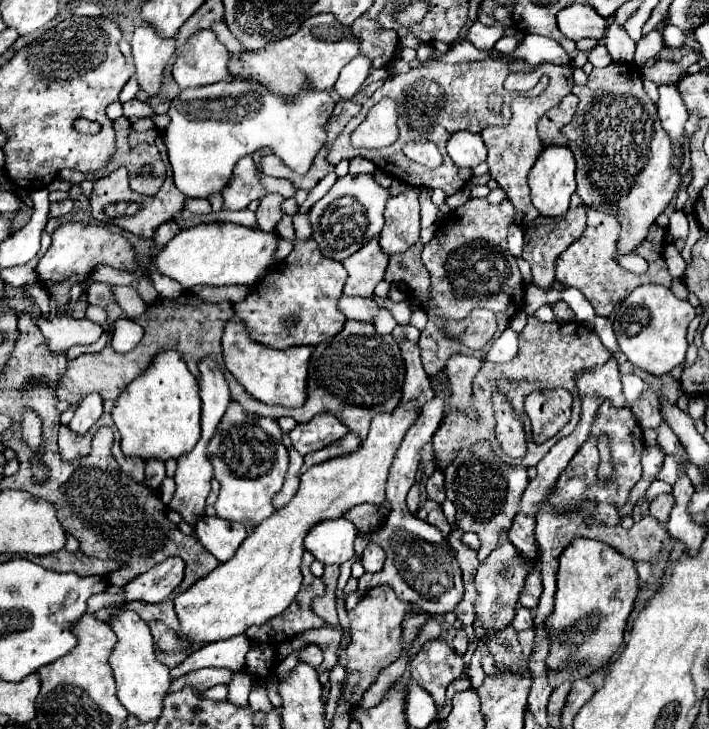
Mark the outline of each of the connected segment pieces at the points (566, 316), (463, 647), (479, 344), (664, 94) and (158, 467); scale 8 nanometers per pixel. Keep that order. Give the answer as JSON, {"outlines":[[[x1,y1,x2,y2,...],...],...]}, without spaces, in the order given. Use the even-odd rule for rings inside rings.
{"outlines":[[[557,301,557,303,553,305,553,311,555,311,555,317,557,317,559,321,571,321,571,319,575,319,575,313,571,311,571,307,569,307,565,301]],[[459,629,457,635,455,635,455,639,453,639,453,649,455,649,459,655,463,655,463,653,467,651,467,647,469,647,467,631,465,631,465,629]],[[475,309,467,319,455,323,447,323,445,325,447,333,451,337,461,339,467,347,471,349,483,349,495,335,497,329,497,321,495,315,487,309]],[[677,83,659,85,657,109,659,109,659,117,661,117,665,131,671,135,671,139,679,147,683,141,683,125,685,125,689,113,687,113,687,107,683,107,683,99,679,95]],[[149,459,147,465,145,465,145,485,149,489,157,491,163,477,165,477,165,463,157,461,157,459]]]}

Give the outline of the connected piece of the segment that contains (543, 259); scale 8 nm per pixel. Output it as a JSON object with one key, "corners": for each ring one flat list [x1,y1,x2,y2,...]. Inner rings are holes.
{"corners":[[575,193,571,197,571,207,563,217,537,217,525,227,525,247,523,247,523,259,531,265,533,273,533,285,539,289,551,289,555,281,555,259,559,253,563,253,573,241,577,241,583,231,585,231,587,215,585,215,585,205,581,197]]}

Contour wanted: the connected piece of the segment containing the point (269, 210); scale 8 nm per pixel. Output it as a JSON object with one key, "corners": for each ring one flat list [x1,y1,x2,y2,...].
{"corners":[[269,193,267,197,261,199,255,215,257,215,257,227,261,231,267,231,267,233,273,233,275,231,275,223,283,217,283,211,281,211,281,203,285,199,279,195,279,193]]}

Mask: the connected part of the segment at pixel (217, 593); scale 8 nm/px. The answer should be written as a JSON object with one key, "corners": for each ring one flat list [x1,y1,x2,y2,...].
{"corners":[[399,403,397,411,375,415,375,419,371,421,371,429,369,429,367,439,353,453,335,457,331,461,323,461,323,463,313,465,311,469,307,469,299,477,301,487,299,487,297,495,283,509,275,511,269,519,259,523,247,535,247,539,241,543,241,547,235,551,235,555,229,561,221,563,207,577,199,579,191,589,187,589,185,593,179,593,173,599,175,613,181,621,181,631,183,631,181,641,195,649,193,643,215,643,215,641,231,639,235,635,245,633,247,627,261,625,261,623,273,619,275,615,283,613,301,589,301,579,303,579,301,559,303,559,303,553,305,553,303,539,305,539,307,531,311,531,311,527,321,523,321,521,343,517,355,505,361,505,361,503,381,505,385,501,387,477,389,477,391,463,395,459,395,451,399,449,399,443,403,441,403,435,409,431,409,427,415,423,417,417,419,417,419,409,415,407,415,403]]}

